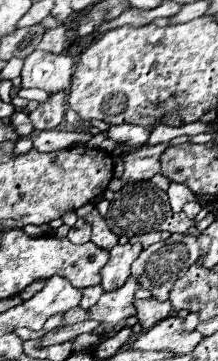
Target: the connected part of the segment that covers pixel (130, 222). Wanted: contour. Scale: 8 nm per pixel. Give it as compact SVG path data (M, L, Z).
M136 182L136 184L124 186L122 190L118 190L114 194L114 200L110 202L108 214L104 218L106 218L106 224L110 226L110 230L114 234L128 236L128 238L132 238L136 234L146 234L146 232L152 232L152 230L168 230L168 232L186 234L188 228L196 224L184 212L174 214L170 204L168 204L166 192L156 188L152 182Z

